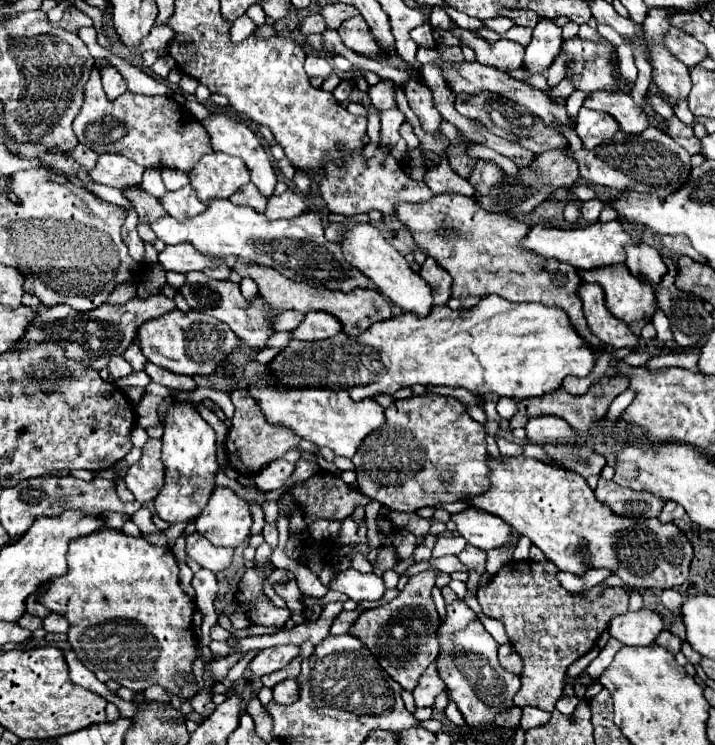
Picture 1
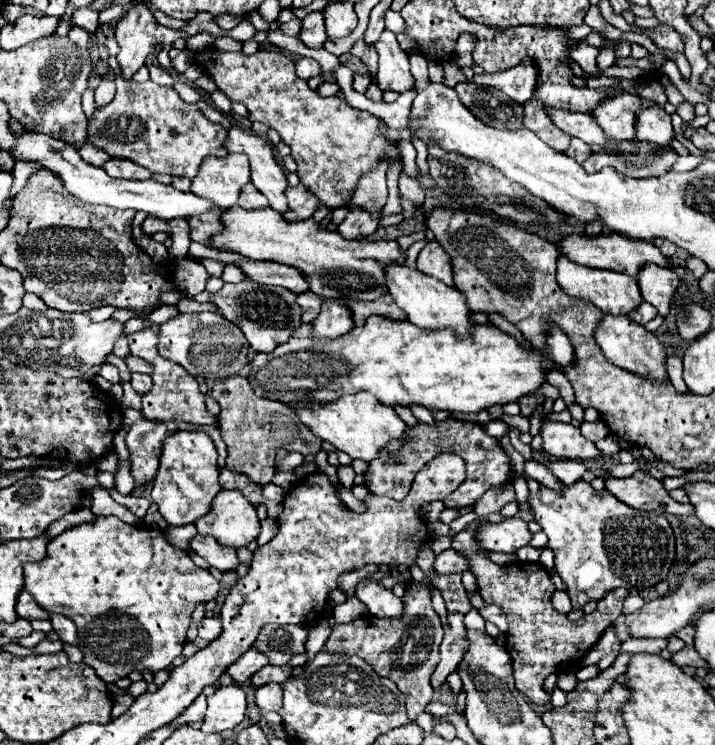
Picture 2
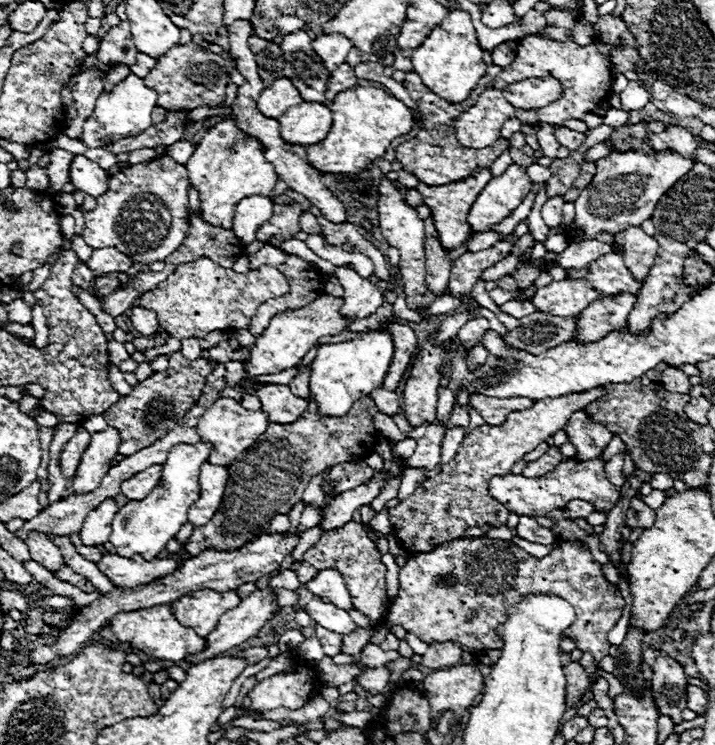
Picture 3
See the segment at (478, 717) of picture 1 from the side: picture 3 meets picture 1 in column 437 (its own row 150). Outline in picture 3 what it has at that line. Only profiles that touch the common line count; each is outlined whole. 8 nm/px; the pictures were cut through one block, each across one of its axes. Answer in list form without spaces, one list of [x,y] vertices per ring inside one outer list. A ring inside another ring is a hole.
[[[630,150],[624,154],[608,154],[606,158],[600,158],[596,162],[596,176],[574,202],[576,216],[566,236],[568,244],[594,240],[600,232],[608,232],[614,236],[616,232],[624,232],[624,228],[632,224],[650,220],[660,196],[688,170],[692,170],[692,166],[692,160],[668,150],[660,150],[656,156],[646,156],[642,152]]]

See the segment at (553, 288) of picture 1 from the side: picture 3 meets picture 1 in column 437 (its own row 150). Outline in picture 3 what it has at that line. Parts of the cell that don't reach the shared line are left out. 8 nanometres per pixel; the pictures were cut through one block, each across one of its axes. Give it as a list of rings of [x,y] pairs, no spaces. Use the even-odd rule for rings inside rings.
[[[224,118],[204,134],[202,142],[188,160],[186,170],[194,190],[200,196],[202,218],[208,224],[216,224],[216,228],[232,228],[236,204],[252,194],[270,196],[274,184],[278,182],[278,174],[274,172],[274,166],[266,162],[260,142],[238,130],[232,118]]]

